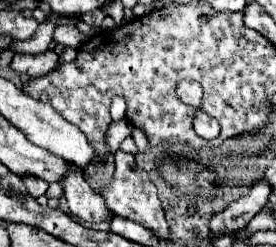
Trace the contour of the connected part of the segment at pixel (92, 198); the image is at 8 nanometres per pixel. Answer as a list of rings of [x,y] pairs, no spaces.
[[[71,167],[71,175],[67,175],[63,183],[63,191],[71,213],[79,221],[83,221],[83,215],[85,215],[85,223],[103,223],[111,219],[111,213],[105,207],[99,193],[95,193],[89,187],[89,183],[83,179],[83,175],[79,175],[79,171],[75,171],[75,167]]]

